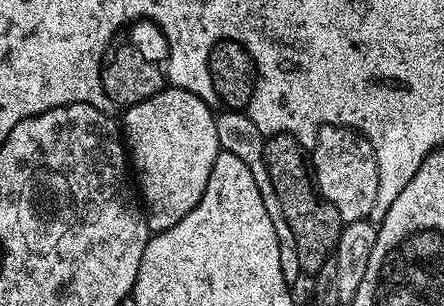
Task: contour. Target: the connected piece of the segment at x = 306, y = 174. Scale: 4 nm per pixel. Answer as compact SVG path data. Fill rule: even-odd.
M273 134L263 143L269 180L273 180L277 200L281 200L285 224L289 224L289 232L293 232L293 240L297 244L300 271L304 275L314 276L334 255L345 223L341 220L337 208L333 208L333 204L325 200L319 187L315 185L313 167L308 151L303 151L303 146L304 143L293 134Z

